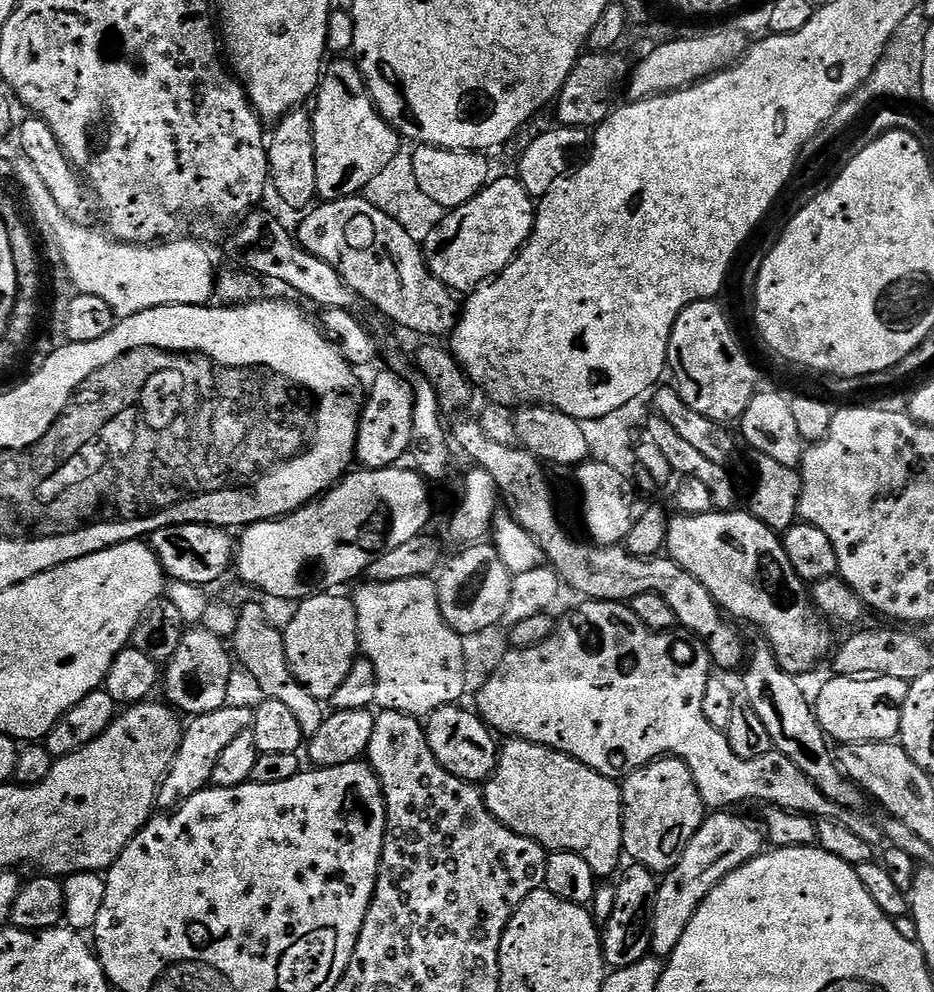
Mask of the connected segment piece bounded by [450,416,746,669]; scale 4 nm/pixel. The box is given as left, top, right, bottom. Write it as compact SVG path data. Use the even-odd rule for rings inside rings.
M458 419L451 425L450 434L455 445L472 458L477 467L486 470L499 486L501 495L510 498L514 504L513 516L516 522L526 529L542 546L545 559L559 573L563 583L582 594L581 597L593 600L630 602L638 594L660 593L674 609L677 623L692 632L691 635L704 642L717 669L739 669L746 660L744 640L724 622L722 610L713 600L706 586L685 568L678 566L666 556L635 556L621 545L598 545L591 541L578 542L567 536L556 516L552 492L544 474L545 467L527 448L517 445L500 445L483 434L477 419Z

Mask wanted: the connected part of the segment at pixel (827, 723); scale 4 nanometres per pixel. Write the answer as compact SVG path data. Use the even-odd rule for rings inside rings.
M833 675L831 679L821 686L816 700L814 696L816 720L820 723L820 729L824 731L829 741L835 742L837 745L861 744L862 742L892 742L899 737L902 706L906 702L909 681L886 678L885 676L861 678Z

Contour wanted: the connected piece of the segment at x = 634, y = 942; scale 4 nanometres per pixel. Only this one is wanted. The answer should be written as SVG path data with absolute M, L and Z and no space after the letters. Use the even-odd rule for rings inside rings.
M635 862L627 866L629 868L625 867L615 881L614 910L610 913L610 922L602 928L604 963L612 970L622 966L634 966L634 962L652 951L652 919L658 894L658 876L649 868Z

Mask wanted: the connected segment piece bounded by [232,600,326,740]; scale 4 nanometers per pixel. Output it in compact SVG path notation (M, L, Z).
M252 601L239 609L237 626L232 635L232 648L241 667L256 677L265 699L285 703L293 711L305 739L312 739L314 734L318 734L326 715L325 707L294 678L286 658L283 631L270 623L259 601Z

